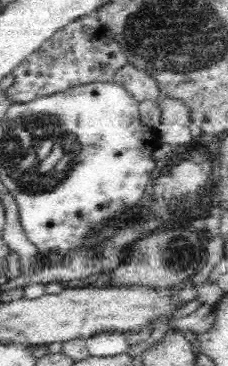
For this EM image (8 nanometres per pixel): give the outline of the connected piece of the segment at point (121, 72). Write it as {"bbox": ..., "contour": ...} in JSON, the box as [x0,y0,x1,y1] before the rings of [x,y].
{"bbox":[112,63,160,102],"contour":[[[129,63],[117,69],[112,80],[122,85],[139,102],[160,97],[155,80]]]}

